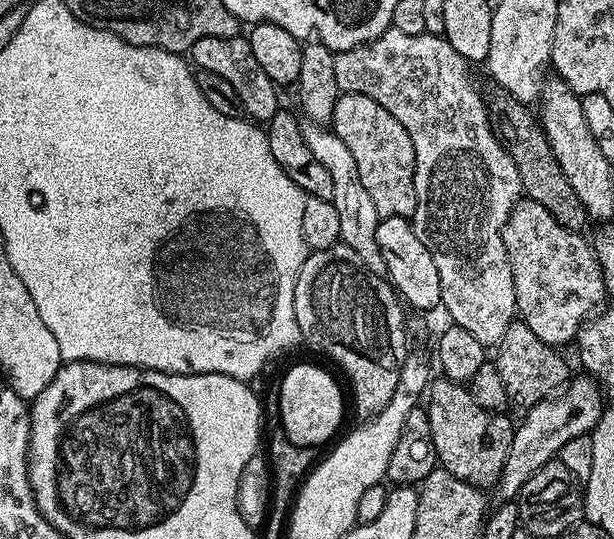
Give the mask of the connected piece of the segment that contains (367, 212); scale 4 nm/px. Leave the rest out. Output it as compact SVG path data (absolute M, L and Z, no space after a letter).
M307 123L303 125L303 134L309 151L313 151L313 156L323 164L325 171L329 171L330 177L333 178L331 202L333 207L337 207L337 215L341 222L340 242L353 247L353 251L361 255L363 262L374 273L386 274L385 259L381 255L381 247L377 247L377 227L381 218L377 207L373 207L373 198L369 196L369 191L365 191L365 186L361 184L361 175L357 171L356 161L353 160L353 151L349 151L349 147L345 147L345 143L341 143L339 136L330 128Z

